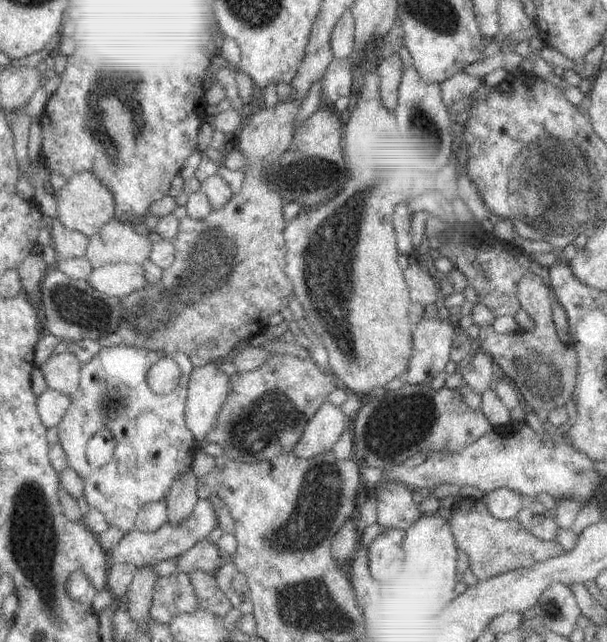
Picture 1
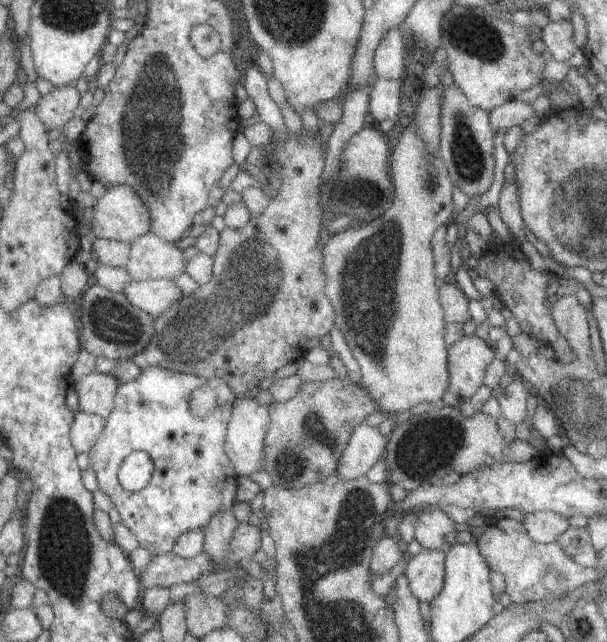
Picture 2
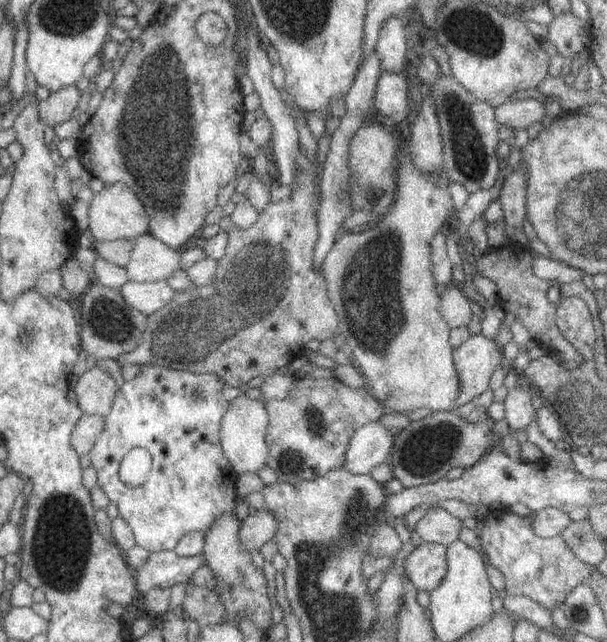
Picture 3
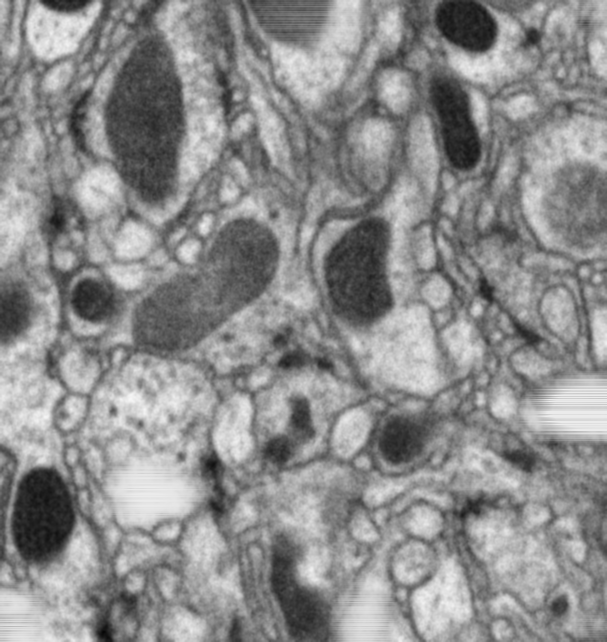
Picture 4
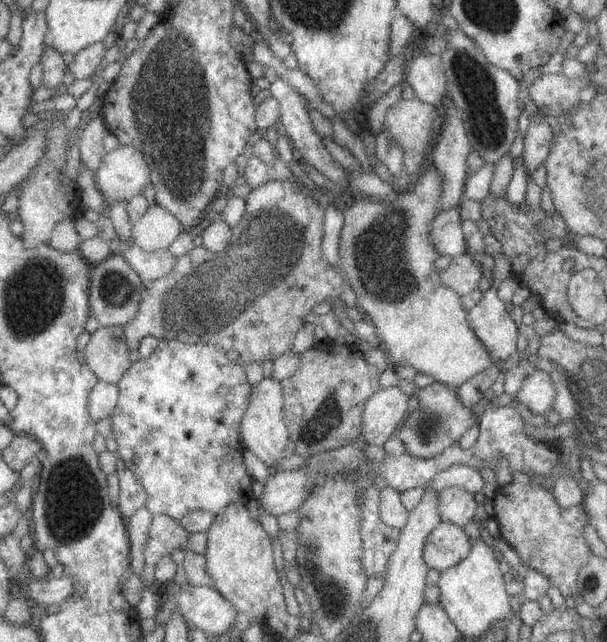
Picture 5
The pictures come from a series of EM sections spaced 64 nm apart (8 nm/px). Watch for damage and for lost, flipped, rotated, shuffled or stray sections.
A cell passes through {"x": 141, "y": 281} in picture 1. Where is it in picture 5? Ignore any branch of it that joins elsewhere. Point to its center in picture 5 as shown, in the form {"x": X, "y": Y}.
{"x": 151, "y": 266}

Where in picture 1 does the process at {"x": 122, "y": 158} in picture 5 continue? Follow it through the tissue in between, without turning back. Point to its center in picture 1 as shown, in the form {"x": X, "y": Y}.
{"x": 85, "y": 205}

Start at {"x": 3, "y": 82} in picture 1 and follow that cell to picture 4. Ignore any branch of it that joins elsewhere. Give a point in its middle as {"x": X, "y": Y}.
{"x": 61, "y": 78}

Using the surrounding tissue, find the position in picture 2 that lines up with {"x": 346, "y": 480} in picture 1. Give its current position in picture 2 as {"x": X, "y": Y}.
{"x": 381, "y": 502}

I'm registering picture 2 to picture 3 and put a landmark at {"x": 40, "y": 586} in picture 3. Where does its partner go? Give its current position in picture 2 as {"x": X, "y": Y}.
{"x": 42, "y": 586}

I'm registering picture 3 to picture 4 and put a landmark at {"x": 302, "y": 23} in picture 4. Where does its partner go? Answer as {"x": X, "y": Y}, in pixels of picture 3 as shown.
{"x": 310, "y": 27}

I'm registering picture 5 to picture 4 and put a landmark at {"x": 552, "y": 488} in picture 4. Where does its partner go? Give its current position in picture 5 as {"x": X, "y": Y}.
{"x": 582, "y": 471}

